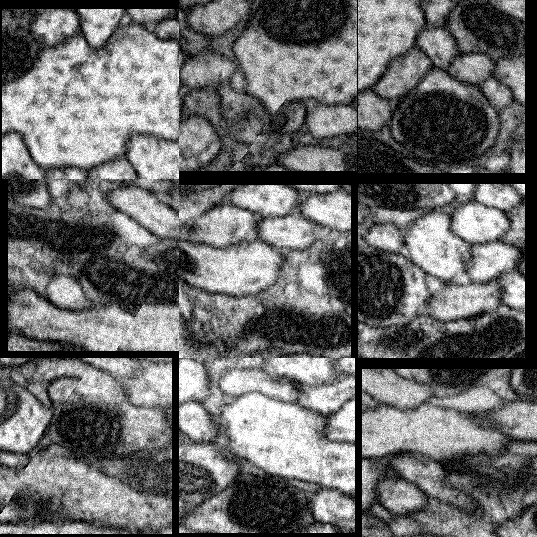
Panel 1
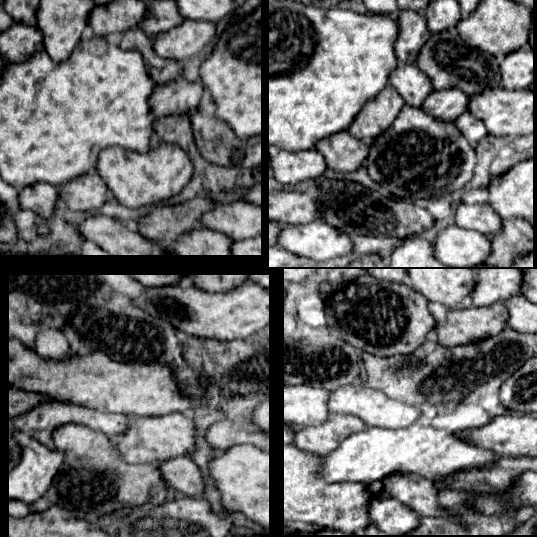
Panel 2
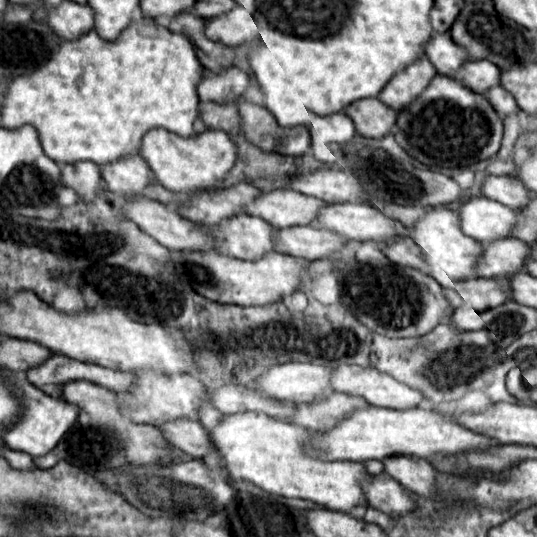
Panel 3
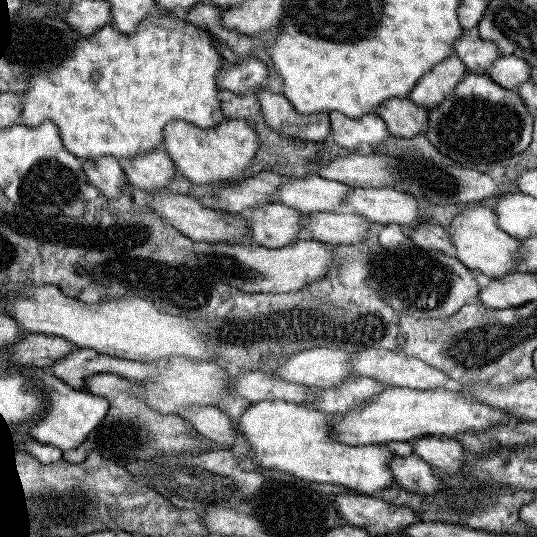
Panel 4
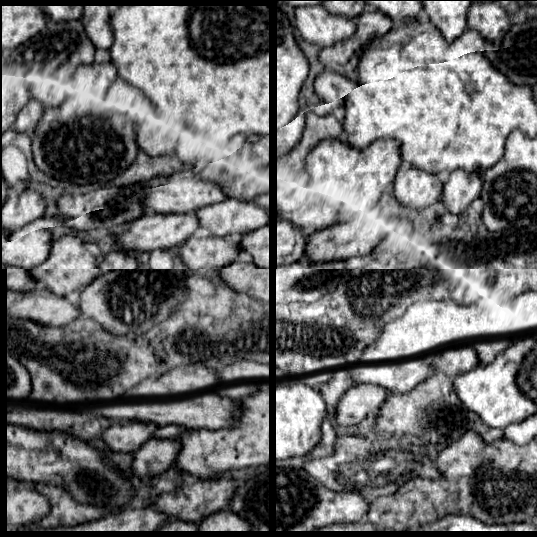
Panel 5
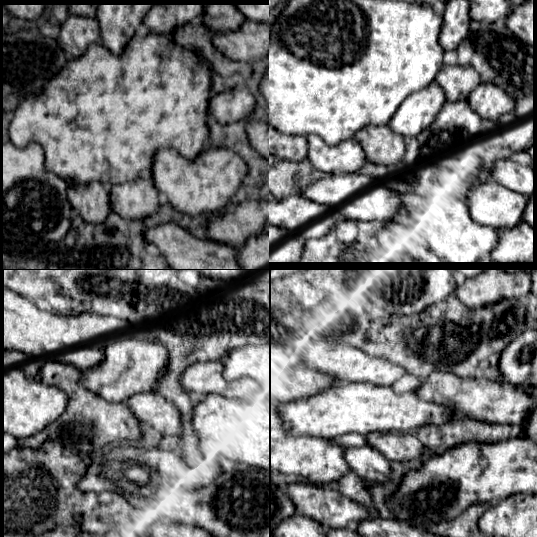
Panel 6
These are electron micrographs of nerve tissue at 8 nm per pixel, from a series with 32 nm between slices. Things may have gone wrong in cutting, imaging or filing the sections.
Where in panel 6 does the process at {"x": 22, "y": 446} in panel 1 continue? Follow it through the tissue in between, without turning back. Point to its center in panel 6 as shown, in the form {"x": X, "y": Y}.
{"x": 24, "y": 407}

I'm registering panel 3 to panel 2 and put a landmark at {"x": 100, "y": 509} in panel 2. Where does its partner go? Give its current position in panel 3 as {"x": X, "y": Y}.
{"x": 109, "y": 468}

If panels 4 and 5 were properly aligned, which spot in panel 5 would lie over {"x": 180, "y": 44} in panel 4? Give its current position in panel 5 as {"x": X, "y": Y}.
{"x": 401, "y": 51}

